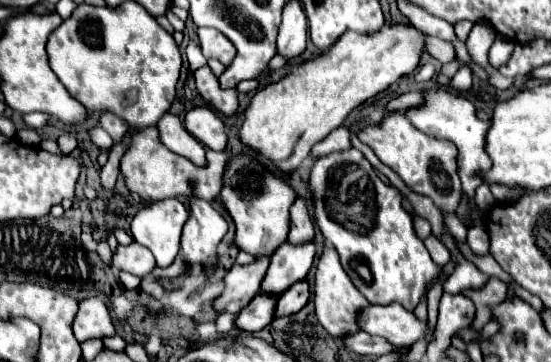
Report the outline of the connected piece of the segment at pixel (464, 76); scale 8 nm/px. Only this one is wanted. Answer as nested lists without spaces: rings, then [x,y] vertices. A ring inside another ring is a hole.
[[[461,67],[448,84],[449,89],[457,93],[469,93],[473,90],[473,72],[469,67]]]

